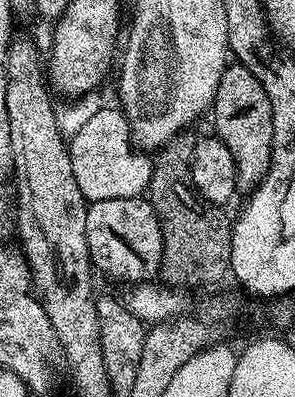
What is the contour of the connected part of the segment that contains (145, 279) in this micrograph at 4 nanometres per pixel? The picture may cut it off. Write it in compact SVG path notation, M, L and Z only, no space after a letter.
M149 198L90 203L86 209L86 236L91 264L108 278L133 285L151 282L158 275L162 264L162 230Z

